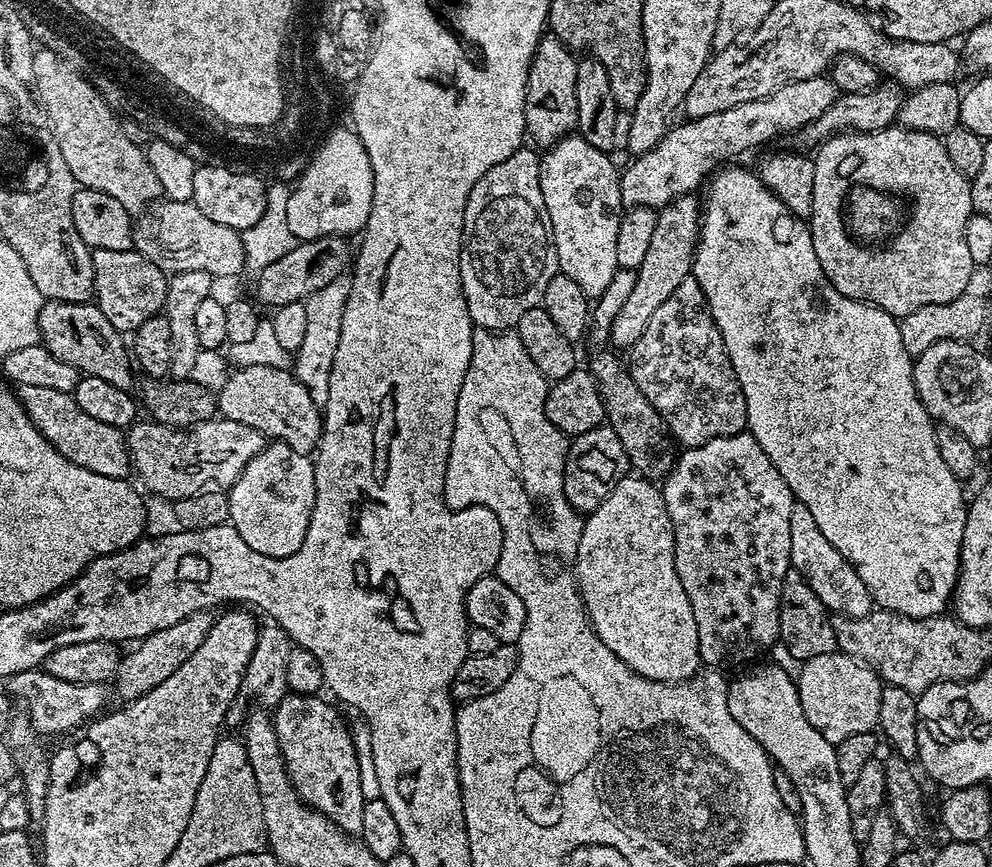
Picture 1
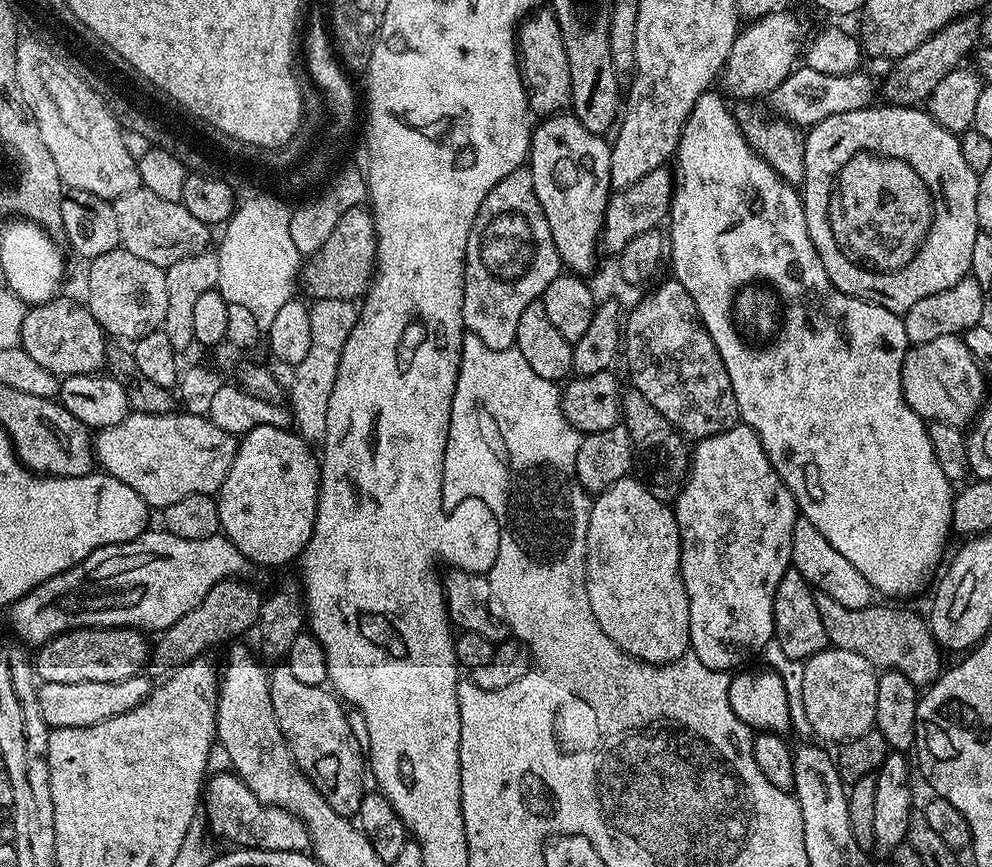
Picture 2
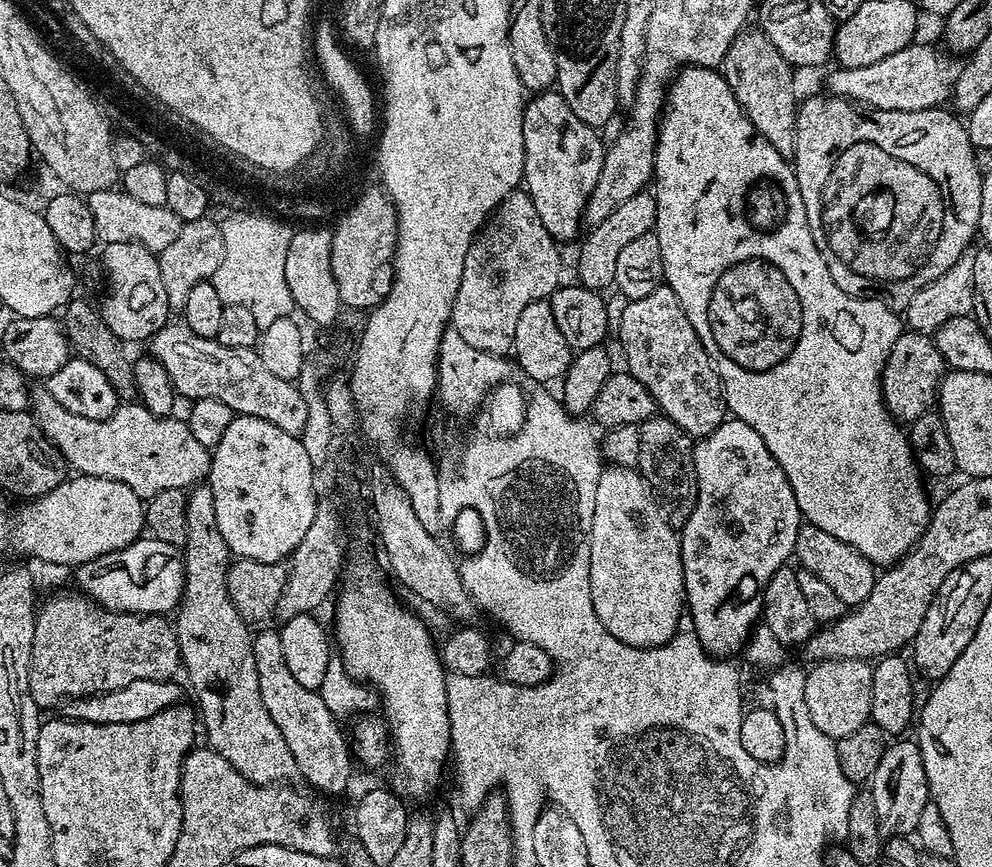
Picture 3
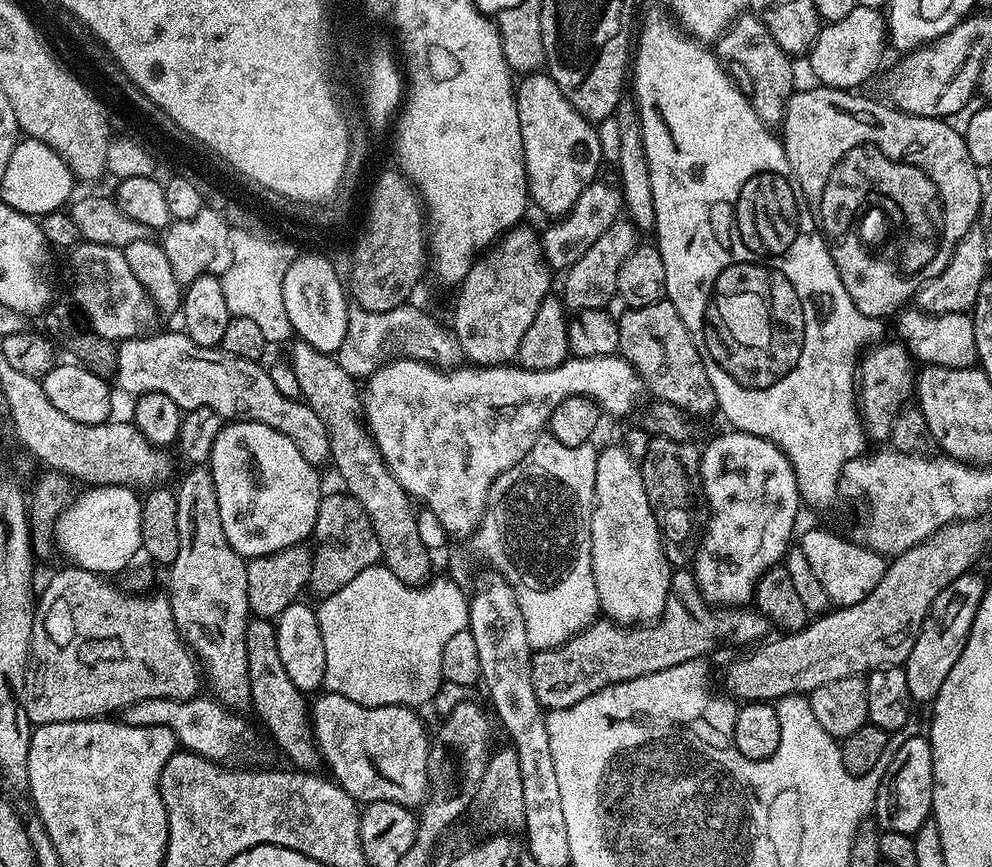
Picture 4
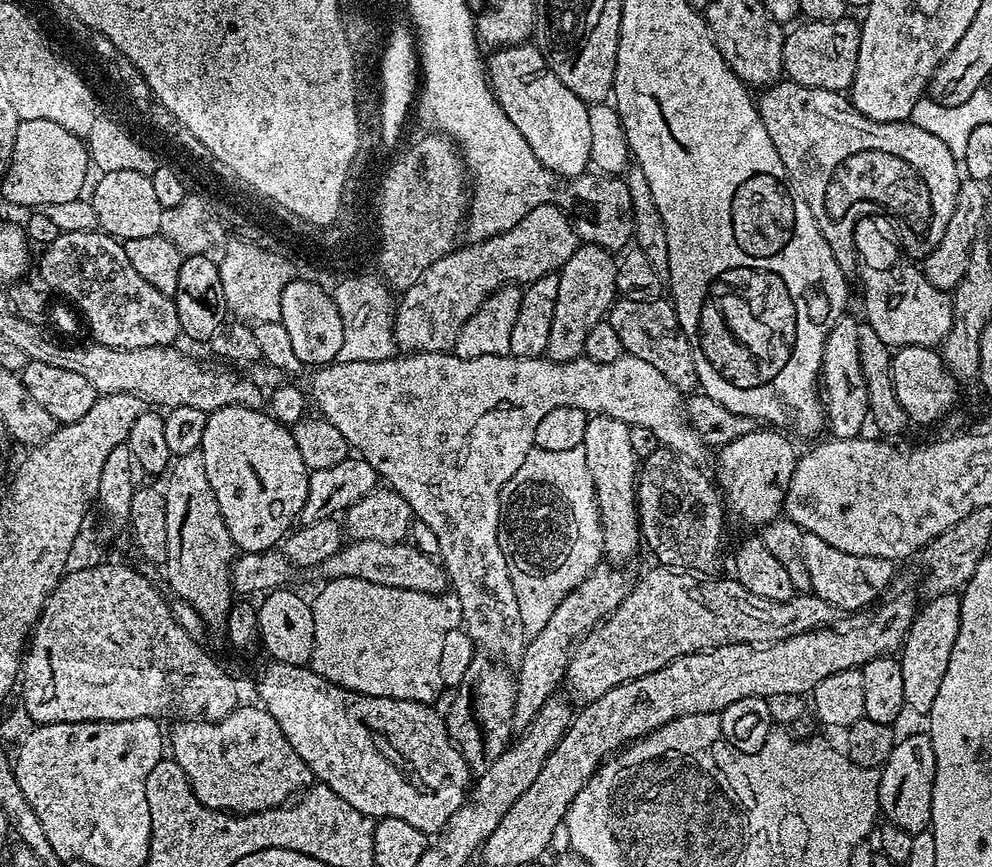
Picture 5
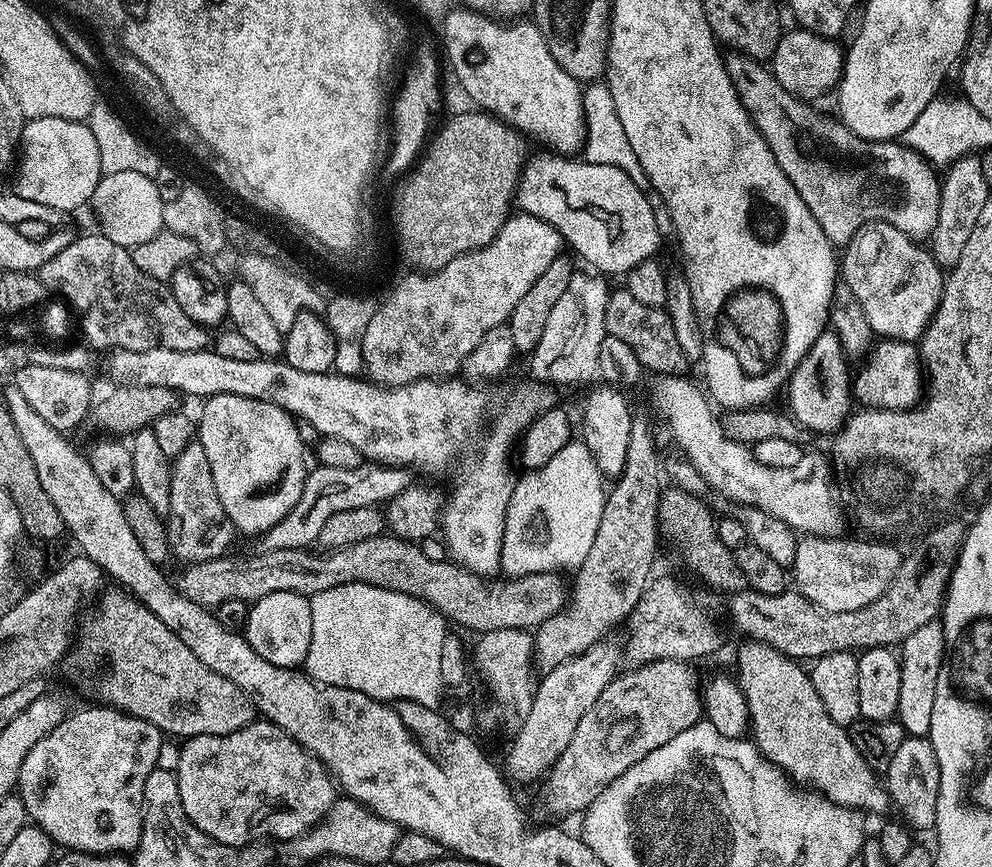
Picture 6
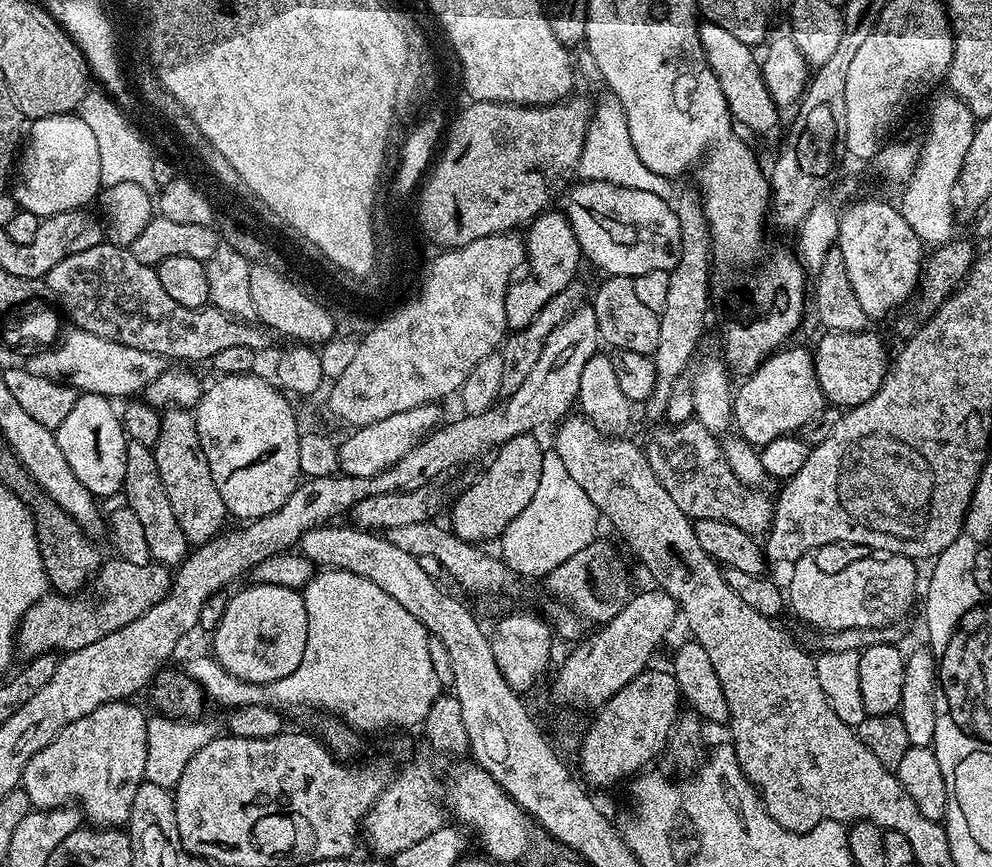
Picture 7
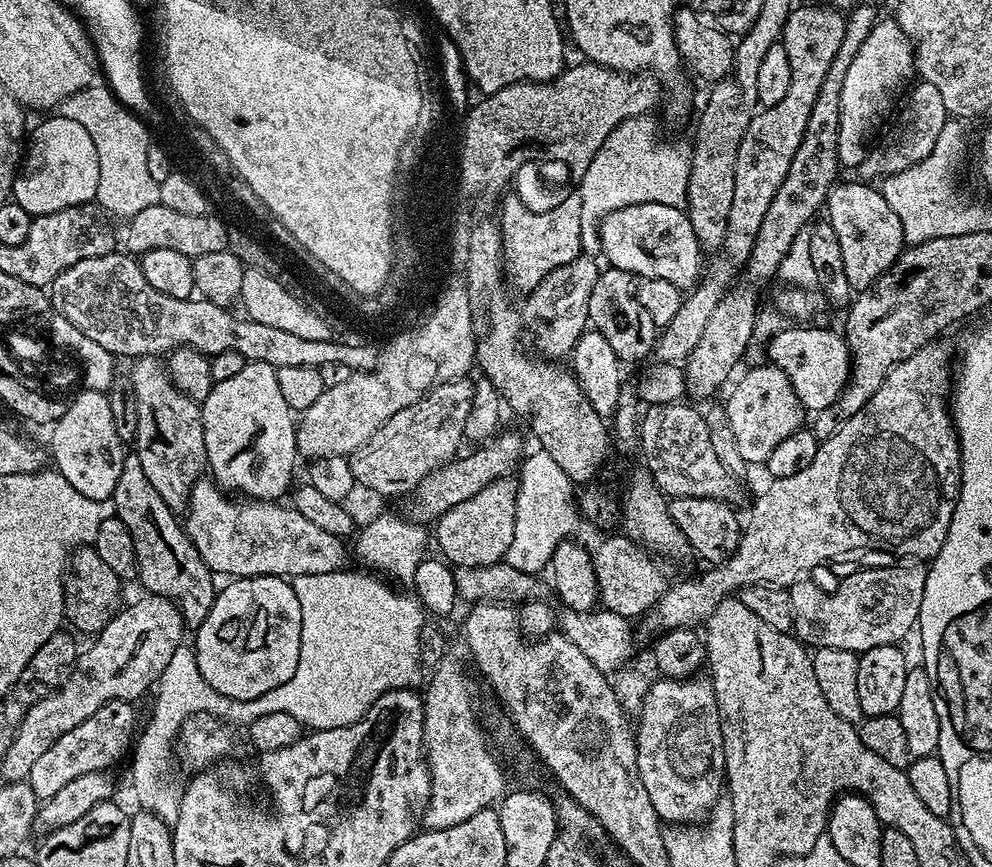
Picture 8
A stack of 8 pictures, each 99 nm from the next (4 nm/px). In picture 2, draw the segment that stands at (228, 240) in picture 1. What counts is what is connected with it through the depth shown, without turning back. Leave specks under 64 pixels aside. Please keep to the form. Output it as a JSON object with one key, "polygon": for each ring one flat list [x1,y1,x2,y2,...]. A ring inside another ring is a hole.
{"polygon":[[143,186,130,190,130,194,122,194,112,205,118,218,118,234,120,242,130,254,137,258,146,258,146,262,154,262,154,266,167,270,174,262,187,256,195,256,209,247,209,225,198,222,186,206,176,201,166,201]]}

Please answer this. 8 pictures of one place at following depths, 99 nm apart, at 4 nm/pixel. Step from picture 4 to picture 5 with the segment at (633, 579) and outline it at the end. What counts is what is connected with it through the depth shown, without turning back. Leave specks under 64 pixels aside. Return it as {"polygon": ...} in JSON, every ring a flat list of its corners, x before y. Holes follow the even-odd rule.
{"polygon":[[603,414,591,417,586,426,582,447,586,450,586,466,596,491,596,511,600,516,602,552,609,561,628,560,642,546,640,515,636,513,636,481,638,461,630,450,629,425]]}

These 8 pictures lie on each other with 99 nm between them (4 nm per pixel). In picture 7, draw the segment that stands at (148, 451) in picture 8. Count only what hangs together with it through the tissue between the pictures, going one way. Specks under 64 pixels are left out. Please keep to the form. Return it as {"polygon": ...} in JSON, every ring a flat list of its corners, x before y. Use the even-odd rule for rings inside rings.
{"polygon":[[169,408,161,415,160,437,154,451,158,472,162,474,162,486,166,486,166,498,170,498,174,518,178,518,178,526,182,526,182,534,186,534,189,545,199,546,215,540,225,527,226,509,218,486,214,486,214,474,210,474,210,462,206,462,198,438,196,417,189,409]]}

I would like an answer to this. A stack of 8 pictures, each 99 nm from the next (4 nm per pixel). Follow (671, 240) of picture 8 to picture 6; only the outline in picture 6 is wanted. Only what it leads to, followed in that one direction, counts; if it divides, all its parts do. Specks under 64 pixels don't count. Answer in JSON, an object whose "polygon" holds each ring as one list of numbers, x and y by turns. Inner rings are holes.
{"polygon":[[559,154,533,155,525,163,514,197,519,211,542,218,558,230,561,241,600,274,626,274,638,262,653,259,660,248,660,224,648,201,648,192,639,188,618,166,602,166,583,158]]}

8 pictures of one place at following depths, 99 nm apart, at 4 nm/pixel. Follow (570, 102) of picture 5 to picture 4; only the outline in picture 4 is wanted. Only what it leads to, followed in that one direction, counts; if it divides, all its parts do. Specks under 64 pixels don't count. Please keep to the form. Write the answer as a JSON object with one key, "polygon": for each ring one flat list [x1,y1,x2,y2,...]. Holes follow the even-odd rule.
{"polygon":[[537,70,525,75,524,80,515,85,516,109,518,110,518,126,522,134,522,150,524,151,524,165,528,171,528,195,531,203,536,204,545,212,548,218,559,218,572,211,578,202,582,190,590,186,596,179,596,171,602,165,600,139,596,128,584,119,578,110,564,97,562,90,552,81,551,76]]}

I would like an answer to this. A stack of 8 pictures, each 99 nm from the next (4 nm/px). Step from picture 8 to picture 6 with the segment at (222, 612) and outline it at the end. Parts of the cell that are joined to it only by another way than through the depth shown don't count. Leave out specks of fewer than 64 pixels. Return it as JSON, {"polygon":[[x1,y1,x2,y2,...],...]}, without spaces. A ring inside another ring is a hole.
{"polygon":[[279,592,266,594,266,598,255,601,249,607,248,618,242,625,242,635,250,642,250,646,266,662,274,662,274,666,299,669,303,665,306,654,310,650,310,634,312,633,312,602,309,597,300,596,297,592]]}

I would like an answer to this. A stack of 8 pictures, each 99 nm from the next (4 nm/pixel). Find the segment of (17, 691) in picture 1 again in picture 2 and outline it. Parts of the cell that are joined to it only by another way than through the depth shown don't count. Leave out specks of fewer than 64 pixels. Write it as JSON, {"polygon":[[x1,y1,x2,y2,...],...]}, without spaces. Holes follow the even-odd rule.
{"polygon":[[147,675,131,676,122,682,43,682,37,687,38,710,42,710,42,718,53,728,89,728,98,722,106,722,110,718,118,718,118,714,126,714,134,710,147,699,154,687,153,681,148,681]]}

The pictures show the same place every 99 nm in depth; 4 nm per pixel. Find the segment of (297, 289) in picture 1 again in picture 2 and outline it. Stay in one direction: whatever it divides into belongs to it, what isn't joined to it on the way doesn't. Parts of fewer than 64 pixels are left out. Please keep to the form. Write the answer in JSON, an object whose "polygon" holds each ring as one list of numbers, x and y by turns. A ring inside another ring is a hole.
{"polygon":[[367,207,352,208,334,226,330,238,312,256,307,257,302,268,302,284,313,301,342,298,359,301,372,285,376,274,376,223]]}

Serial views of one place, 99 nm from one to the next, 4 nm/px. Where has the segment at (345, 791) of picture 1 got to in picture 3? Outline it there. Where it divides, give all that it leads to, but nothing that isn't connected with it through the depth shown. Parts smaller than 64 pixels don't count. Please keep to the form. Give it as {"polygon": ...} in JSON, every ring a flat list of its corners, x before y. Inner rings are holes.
{"polygon":[[272,626,261,627,252,638,254,666,258,669,258,690,262,692,262,703,270,718,274,718,274,726,282,730,282,738,286,738,286,746,290,746,290,754,294,754,300,776,308,779,317,788,317,793,329,792,336,796,346,791,352,780,354,756,349,741,345,733,344,736,340,733,336,725,339,724,337,717,326,710,326,702,322,702,320,693,306,690,306,686,300,685,292,677,286,666,280,633,275,627,268,627]]}

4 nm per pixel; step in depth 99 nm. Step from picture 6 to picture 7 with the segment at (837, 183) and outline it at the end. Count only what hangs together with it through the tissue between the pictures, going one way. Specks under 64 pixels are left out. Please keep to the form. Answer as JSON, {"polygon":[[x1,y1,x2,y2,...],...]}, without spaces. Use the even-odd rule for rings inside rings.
{"polygon":[[704,22,699,25,699,29,700,45,706,54,706,62,710,70,714,70,722,94,726,94,726,102,732,112,733,121,741,125,744,123,750,131,757,132,760,136,770,135,779,126,782,112,777,108,774,98,770,98,770,90,766,90,760,60,752,57,753,49,738,42,738,38,734,38,730,30,722,30,722,26]]}

